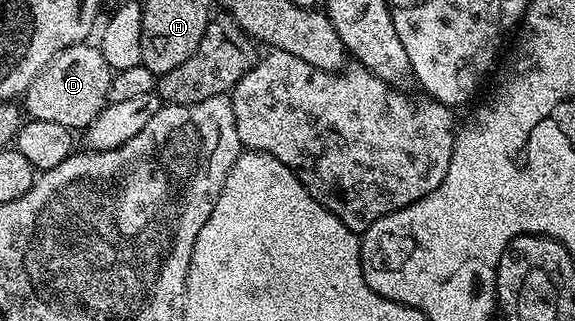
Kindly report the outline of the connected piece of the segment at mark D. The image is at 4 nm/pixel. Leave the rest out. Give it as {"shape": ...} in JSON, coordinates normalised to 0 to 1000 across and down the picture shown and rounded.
{"shape":[[[160,134],[123,140],[94,181],[82,209],[64,234],[59,259],[38,293],[38,340],[54,371],[87,371],[87,383],[108,383],[108,396],[127,408],[144,408],[181,343],[191,312],[195,283],[195,206],[184,196],[179,150],[160,143]]]}

